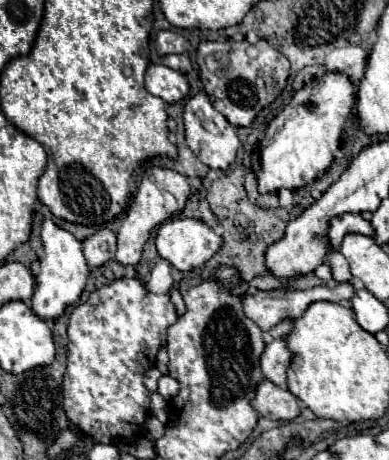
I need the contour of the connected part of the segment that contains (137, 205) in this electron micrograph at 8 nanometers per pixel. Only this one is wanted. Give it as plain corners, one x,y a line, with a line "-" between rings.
152,166
144,172
142,182
132,198
132,208
128,208
126,218
122,220
122,226
118,230
118,250
114,254
114,260
122,266
136,266
142,258
142,246
146,244
146,240
152,236
152,230
158,228
162,222
166,222
170,218
170,214
164,208
164,192
170,192
180,208
184,208
188,196
190,196
190,186
186,182
186,178
182,174
178,174
176,170
168,170
168,168
158,168

